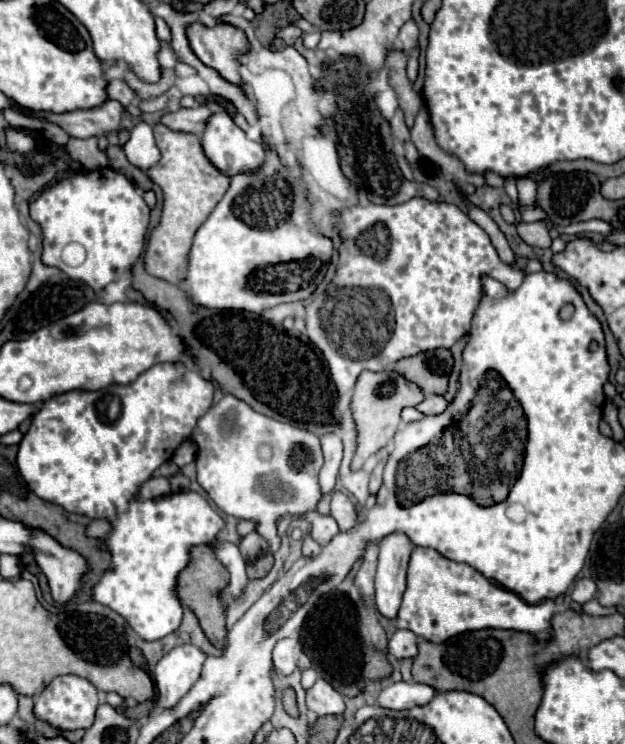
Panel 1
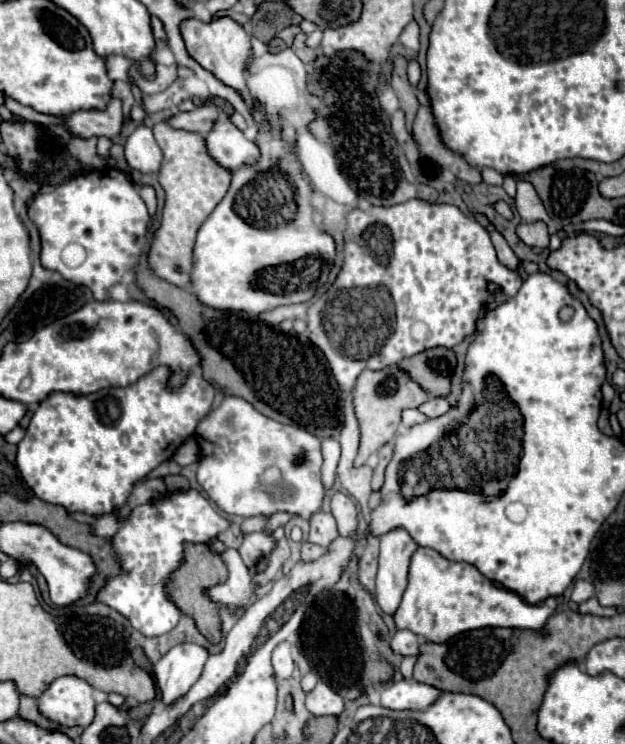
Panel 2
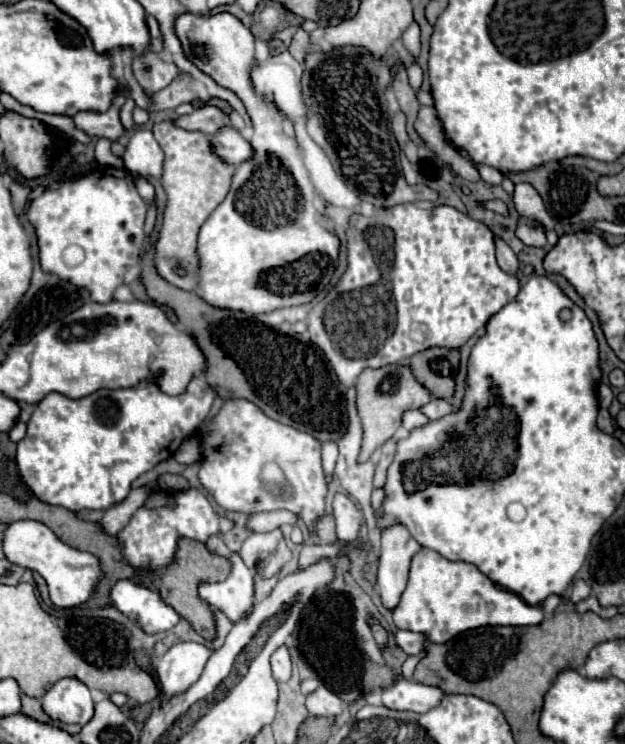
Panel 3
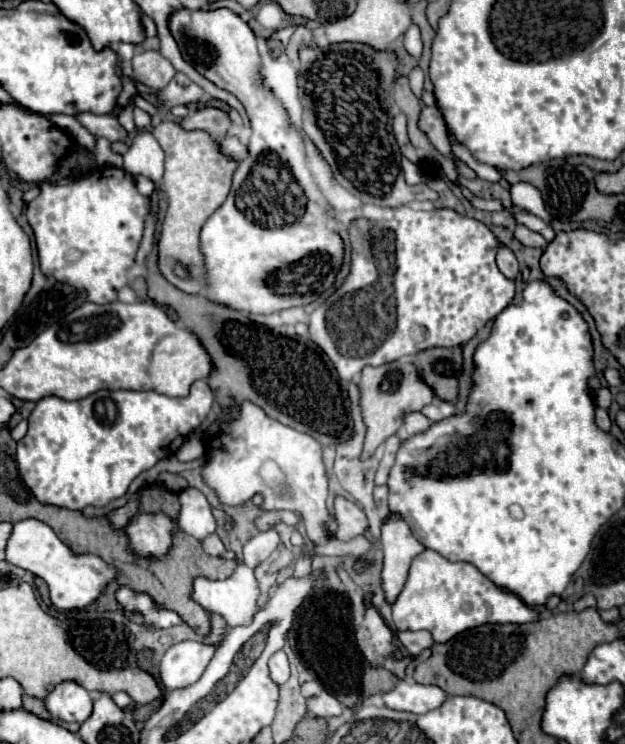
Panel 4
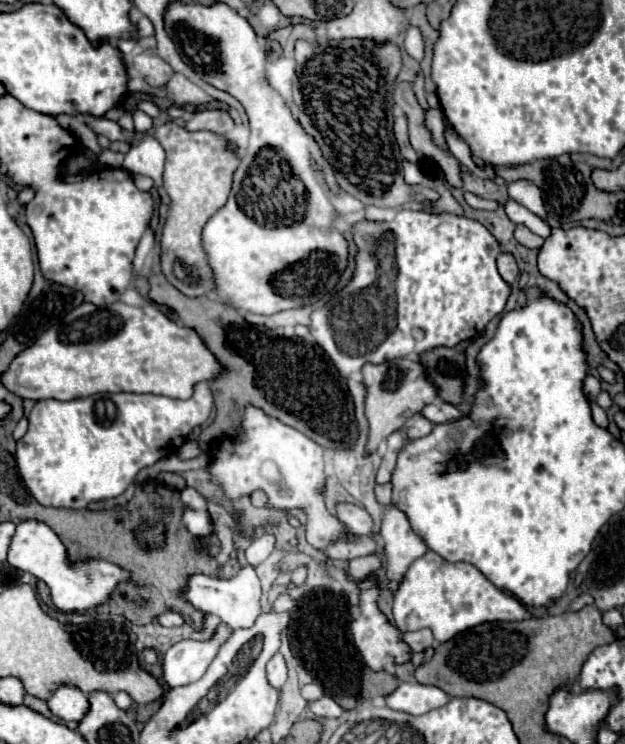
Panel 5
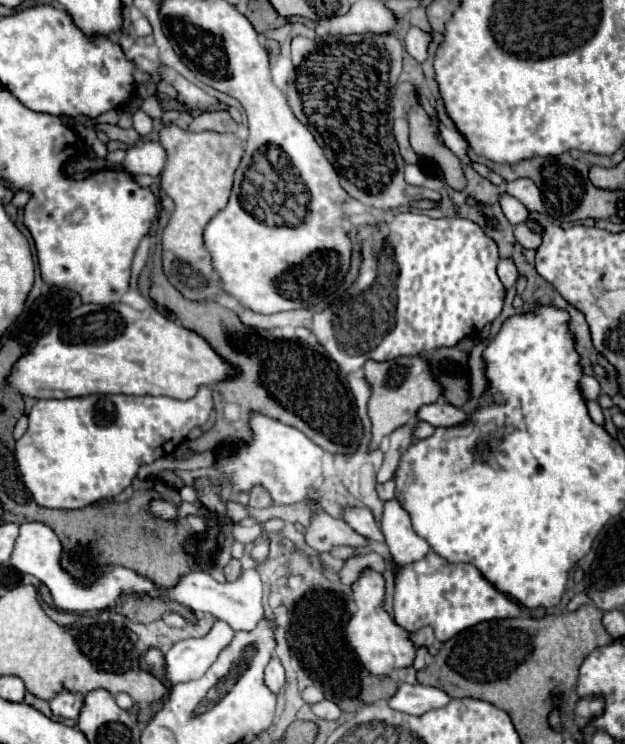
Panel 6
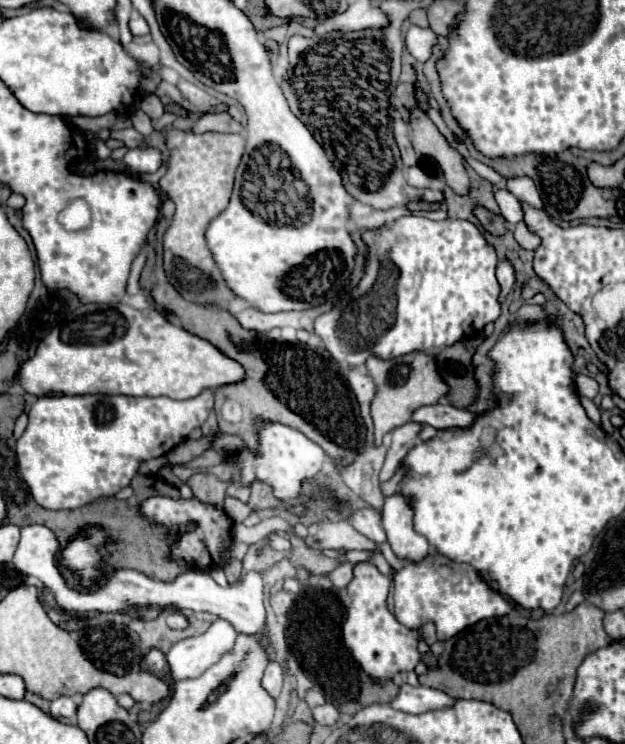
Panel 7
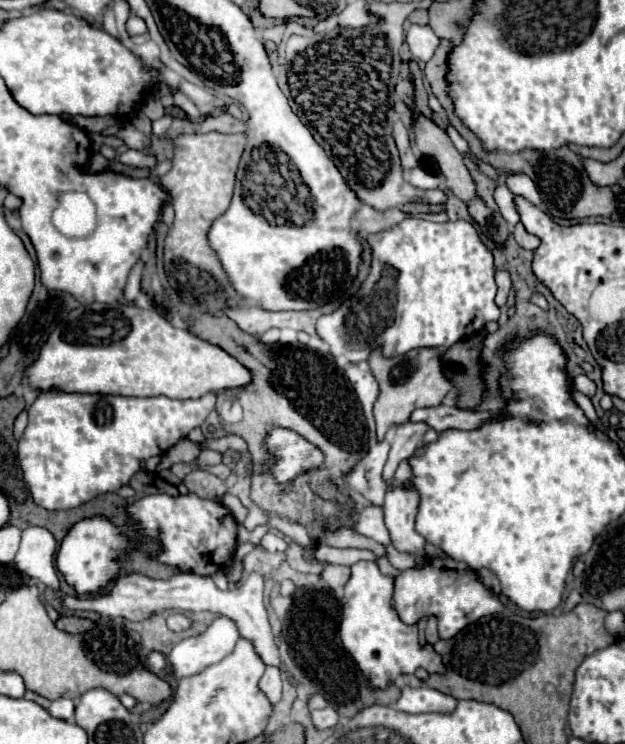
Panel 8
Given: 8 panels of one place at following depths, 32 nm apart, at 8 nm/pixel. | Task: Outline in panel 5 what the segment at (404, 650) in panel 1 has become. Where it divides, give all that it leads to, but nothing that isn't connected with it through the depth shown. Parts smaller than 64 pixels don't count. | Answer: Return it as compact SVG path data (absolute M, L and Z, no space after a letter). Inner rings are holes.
M428 628L416 630L416 632L404 632L402 638L408 644L410 652L422 652L422 650L434 646L434 636L432 636L432 632Z

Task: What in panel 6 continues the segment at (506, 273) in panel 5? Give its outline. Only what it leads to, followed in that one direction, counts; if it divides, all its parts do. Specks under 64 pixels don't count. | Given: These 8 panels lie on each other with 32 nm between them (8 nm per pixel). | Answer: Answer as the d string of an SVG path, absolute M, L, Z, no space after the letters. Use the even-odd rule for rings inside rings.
M500 258L498 260L498 276L506 288L512 288L516 284L518 270L516 270L516 264L512 262L512 258Z

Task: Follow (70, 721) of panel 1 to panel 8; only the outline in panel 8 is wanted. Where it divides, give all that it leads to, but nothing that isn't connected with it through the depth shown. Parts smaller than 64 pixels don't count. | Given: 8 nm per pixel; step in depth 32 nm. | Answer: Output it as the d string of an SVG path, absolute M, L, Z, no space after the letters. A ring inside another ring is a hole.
M58 698L52 702L52 706L48 708L48 712L54 716L54 718L62 718L62 720L72 720L74 718L74 700L70 698Z

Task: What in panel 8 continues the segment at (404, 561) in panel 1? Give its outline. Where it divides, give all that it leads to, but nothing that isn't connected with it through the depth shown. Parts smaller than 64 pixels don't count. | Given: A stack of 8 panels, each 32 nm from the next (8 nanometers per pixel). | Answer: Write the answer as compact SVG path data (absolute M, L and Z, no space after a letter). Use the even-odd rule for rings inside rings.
M390 488L384 502L384 524L390 532L392 546L400 552L414 556L424 556L424 546L428 544L414 530L414 518L418 512L418 494L410 488Z

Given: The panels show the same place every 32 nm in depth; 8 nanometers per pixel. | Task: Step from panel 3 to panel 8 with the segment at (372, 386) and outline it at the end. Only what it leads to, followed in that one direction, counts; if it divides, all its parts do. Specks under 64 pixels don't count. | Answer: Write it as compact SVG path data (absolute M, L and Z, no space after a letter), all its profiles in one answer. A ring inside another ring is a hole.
M430 348L410 350L404 356L396 356L392 360L384 358L378 350L374 350L368 358L370 370L378 380L380 394L374 402L374 420L376 420L376 436L382 440L390 426L404 424L410 420L412 410L438 406L442 398L452 390L452 384L444 378L440 368L440 352Z

